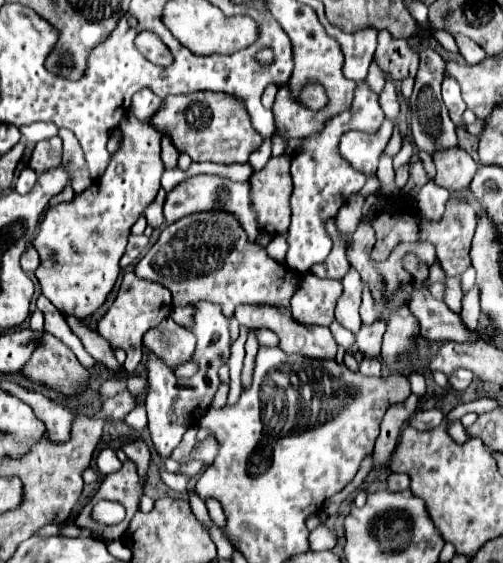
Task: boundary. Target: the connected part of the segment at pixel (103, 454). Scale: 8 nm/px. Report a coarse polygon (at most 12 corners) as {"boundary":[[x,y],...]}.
{"boundary":[[111,447],[99,451],[96,466],[102,476],[119,471],[123,463]]}

